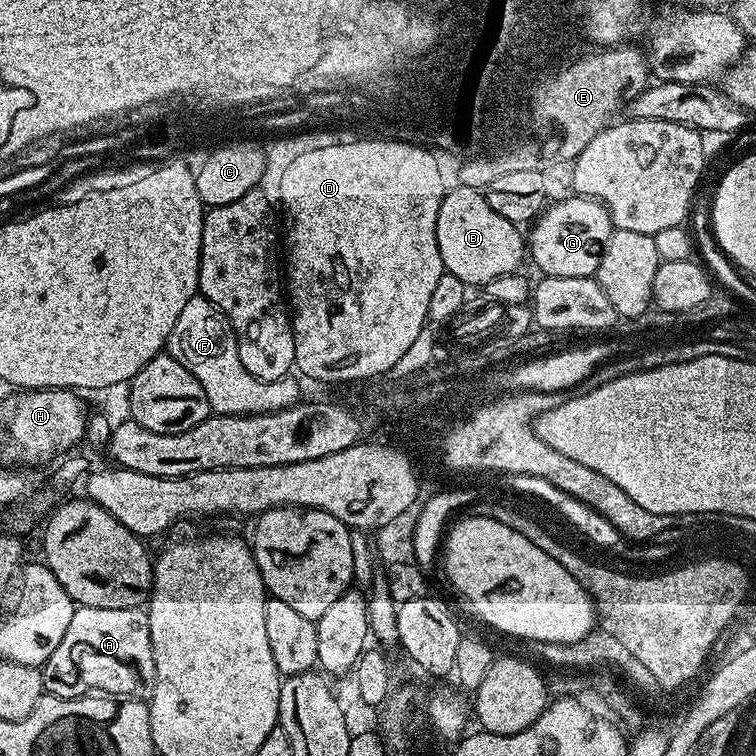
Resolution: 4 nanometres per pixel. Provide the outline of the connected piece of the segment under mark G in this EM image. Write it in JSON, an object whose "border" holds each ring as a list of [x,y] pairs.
{"border":[[[568,194],[557,204],[549,203],[531,228],[530,260],[541,268],[544,276],[562,278],[595,276],[604,253],[604,244],[614,231],[610,214],[599,200],[575,194]]]}

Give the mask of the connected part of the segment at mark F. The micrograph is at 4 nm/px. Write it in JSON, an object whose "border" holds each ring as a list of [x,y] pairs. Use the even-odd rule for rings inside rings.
{"border":[[[192,296],[171,331],[167,353],[186,366],[206,392],[209,409],[215,415],[263,414],[282,410],[297,403],[300,392],[293,375],[274,382],[254,378],[238,356],[237,338],[225,315],[204,296]]]}

